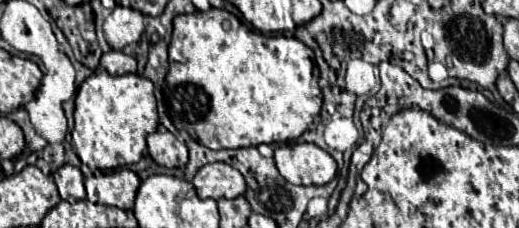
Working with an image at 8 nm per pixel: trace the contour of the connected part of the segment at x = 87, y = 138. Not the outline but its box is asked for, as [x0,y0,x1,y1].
[72,69,159,169]

